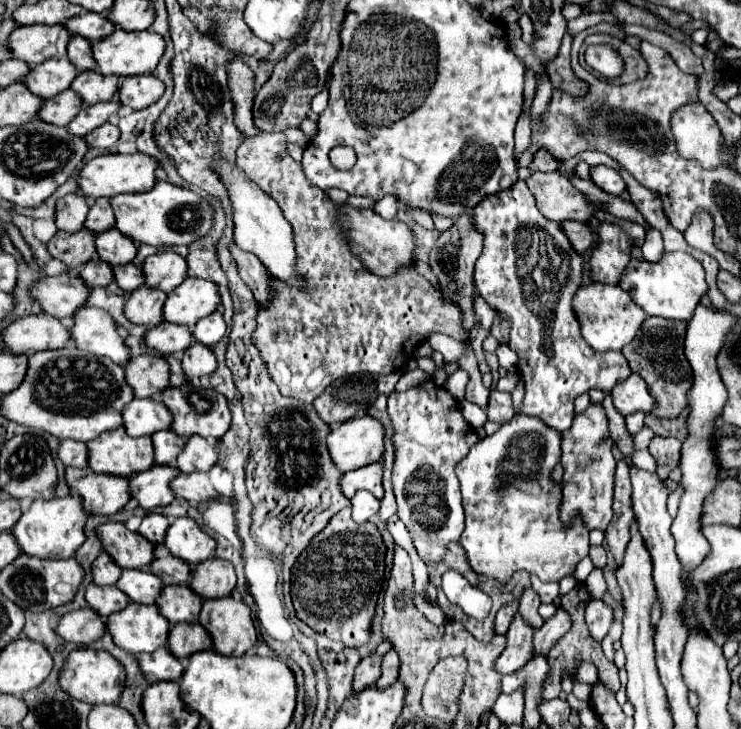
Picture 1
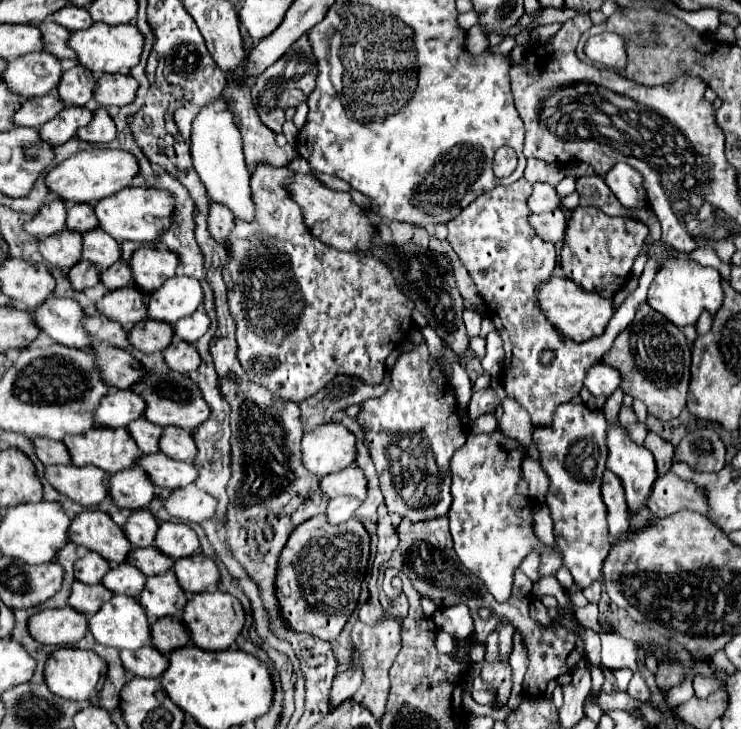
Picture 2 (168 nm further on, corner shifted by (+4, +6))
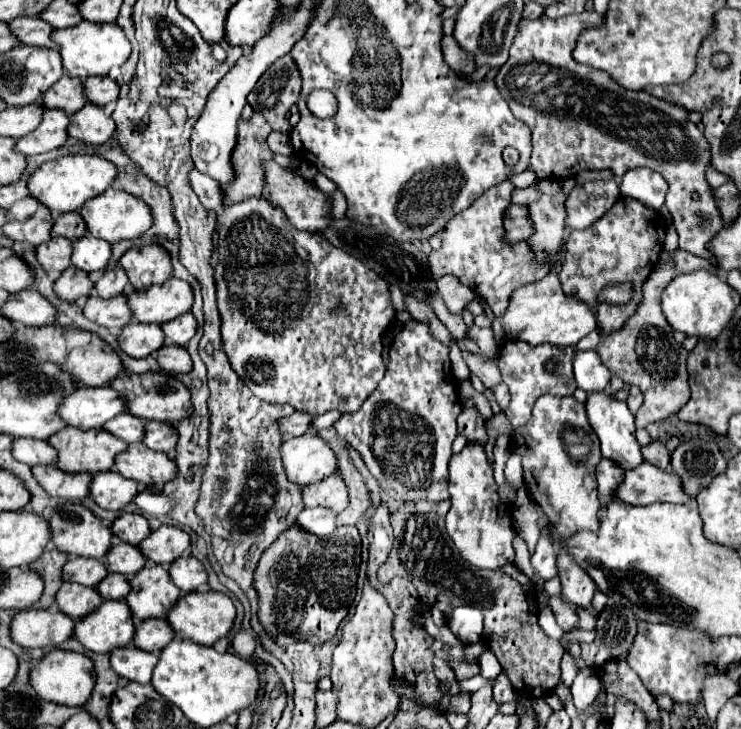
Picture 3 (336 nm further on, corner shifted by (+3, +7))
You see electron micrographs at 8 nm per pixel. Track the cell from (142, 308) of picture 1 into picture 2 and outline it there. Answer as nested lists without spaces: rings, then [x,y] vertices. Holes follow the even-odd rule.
[[[136,287],[108,291],[100,301],[96,301],[96,309],[110,321],[116,321],[120,325],[132,325],[146,319],[142,297],[142,291],[136,291]]]

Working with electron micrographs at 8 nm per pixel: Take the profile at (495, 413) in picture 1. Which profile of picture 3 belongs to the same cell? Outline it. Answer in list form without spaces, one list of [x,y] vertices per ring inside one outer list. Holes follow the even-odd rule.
[[[469,404],[457,418],[459,424],[459,434],[465,434],[469,438],[469,442],[487,442],[487,434],[485,434],[485,422],[481,418],[481,414],[477,412],[477,408],[473,404]]]

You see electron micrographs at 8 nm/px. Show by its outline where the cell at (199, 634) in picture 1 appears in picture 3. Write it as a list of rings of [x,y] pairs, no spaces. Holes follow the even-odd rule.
[[[153,618],[153,620],[145,620],[137,626],[135,646],[145,652],[161,652],[173,638],[175,638],[175,634],[173,634],[173,628],[169,626],[169,622]]]

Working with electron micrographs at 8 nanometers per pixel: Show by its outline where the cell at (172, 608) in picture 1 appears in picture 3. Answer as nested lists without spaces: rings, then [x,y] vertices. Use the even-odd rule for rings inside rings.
[[[145,566],[131,578],[131,586],[125,602],[139,622],[147,618],[167,618],[167,612],[181,598],[181,590],[177,590],[163,566]]]

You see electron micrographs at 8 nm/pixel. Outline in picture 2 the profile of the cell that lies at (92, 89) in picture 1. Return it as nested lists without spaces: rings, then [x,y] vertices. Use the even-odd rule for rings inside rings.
[[[76,65],[62,73],[56,91],[60,101],[76,107],[84,107],[88,101],[92,101],[94,87],[96,87],[94,75],[90,71],[84,71],[84,67]]]

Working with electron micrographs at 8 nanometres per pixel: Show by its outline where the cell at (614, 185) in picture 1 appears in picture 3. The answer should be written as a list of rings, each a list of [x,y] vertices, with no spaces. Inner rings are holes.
[[[633,168],[623,174],[619,190],[621,190],[621,196],[639,200],[643,206],[659,210],[665,202],[667,182],[655,170]]]

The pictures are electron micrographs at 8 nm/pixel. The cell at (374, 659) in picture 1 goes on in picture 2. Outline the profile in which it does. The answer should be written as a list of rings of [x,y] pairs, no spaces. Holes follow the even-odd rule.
[[[344,671],[340,673],[330,689],[330,709],[336,709],[336,705],[348,701],[352,697],[352,693],[360,687],[360,671]]]

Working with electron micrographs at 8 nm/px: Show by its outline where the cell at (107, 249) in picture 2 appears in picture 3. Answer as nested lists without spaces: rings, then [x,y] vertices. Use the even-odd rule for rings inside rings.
[[[91,234],[73,242],[73,266],[85,272],[105,270],[111,258],[111,244],[93,238]]]

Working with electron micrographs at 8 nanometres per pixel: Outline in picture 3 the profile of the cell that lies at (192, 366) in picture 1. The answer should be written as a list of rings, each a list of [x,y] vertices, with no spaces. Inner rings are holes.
[[[173,344],[163,346],[157,352],[157,362],[167,374],[171,374],[171,372],[173,374],[183,374],[183,372],[193,370],[191,356],[189,356],[187,348],[183,348],[183,346],[173,346]]]

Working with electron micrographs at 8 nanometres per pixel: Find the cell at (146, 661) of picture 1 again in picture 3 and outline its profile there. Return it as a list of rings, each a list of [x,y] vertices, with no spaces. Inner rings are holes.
[[[125,646],[121,650],[111,652],[111,666],[113,670],[133,682],[139,684],[149,684],[151,682],[151,672],[157,666],[159,656],[149,654],[143,650],[137,650],[135,646]]]

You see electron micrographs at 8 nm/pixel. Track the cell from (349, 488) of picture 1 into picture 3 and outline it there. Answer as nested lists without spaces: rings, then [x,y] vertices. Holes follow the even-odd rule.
[[[335,472],[317,484],[305,486],[303,500],[305,508],[327,506],[335,512],[343,512],[349,506],[349,488],[345,484],[345,478],[339,472]]]

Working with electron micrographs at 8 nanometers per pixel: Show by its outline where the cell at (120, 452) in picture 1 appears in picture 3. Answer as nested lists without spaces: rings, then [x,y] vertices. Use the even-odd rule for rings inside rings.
[[[67,426],[61,432],[53,434],[49,438],[49,444],[59,452],[59,470],[91,474],[111,470],[115,456],[127,448],[125,442],[105,430],[73,430],[73,426]]]

